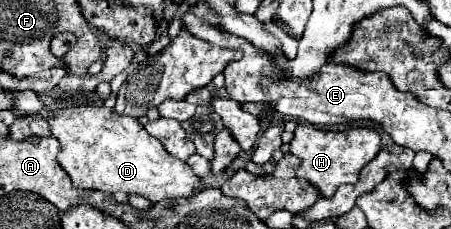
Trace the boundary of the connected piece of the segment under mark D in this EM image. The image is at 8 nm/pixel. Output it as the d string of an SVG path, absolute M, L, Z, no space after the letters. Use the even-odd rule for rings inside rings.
M89 105L51 111L49 125L53 137L61 143L59 165L67 171L75 187L97 189L109 195L137 195L149 199L153 205L189 199L199 191L201 177L197 177L185 161L167 155L163 145L147 135L133 117L119 115L103 105Z

